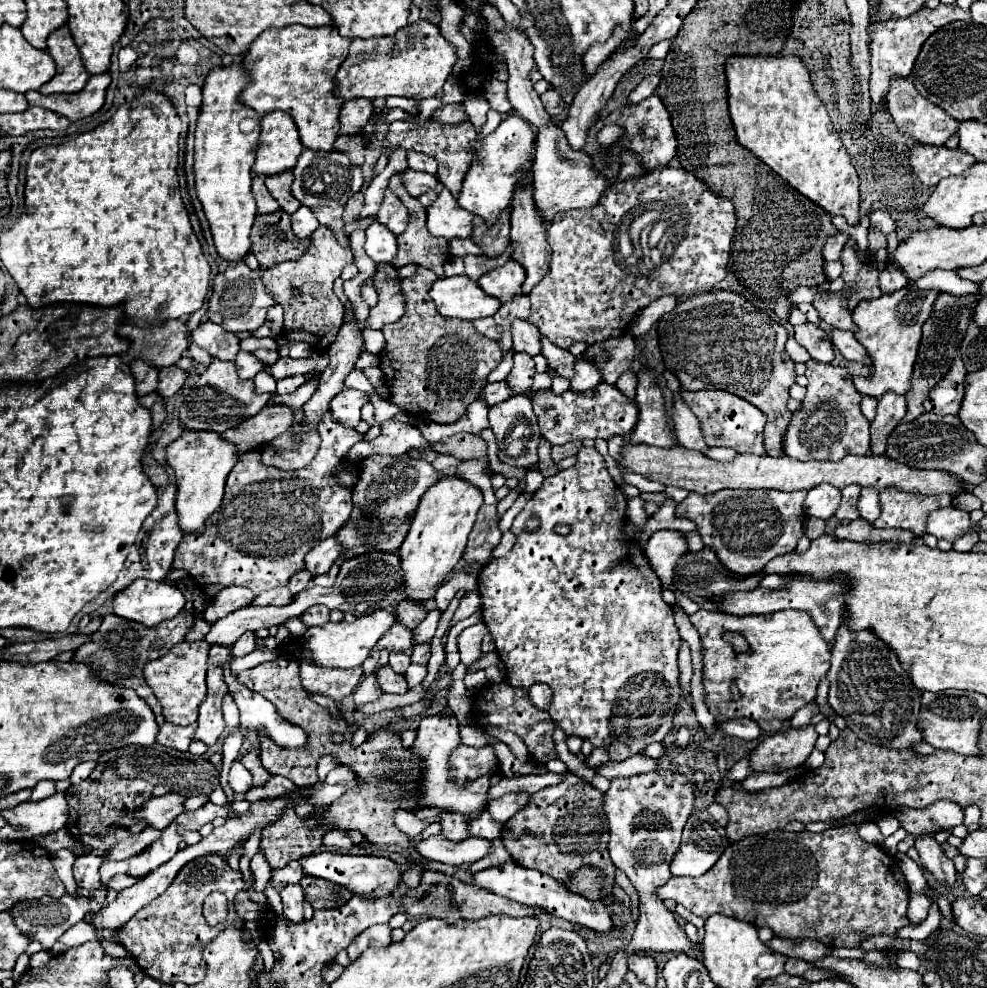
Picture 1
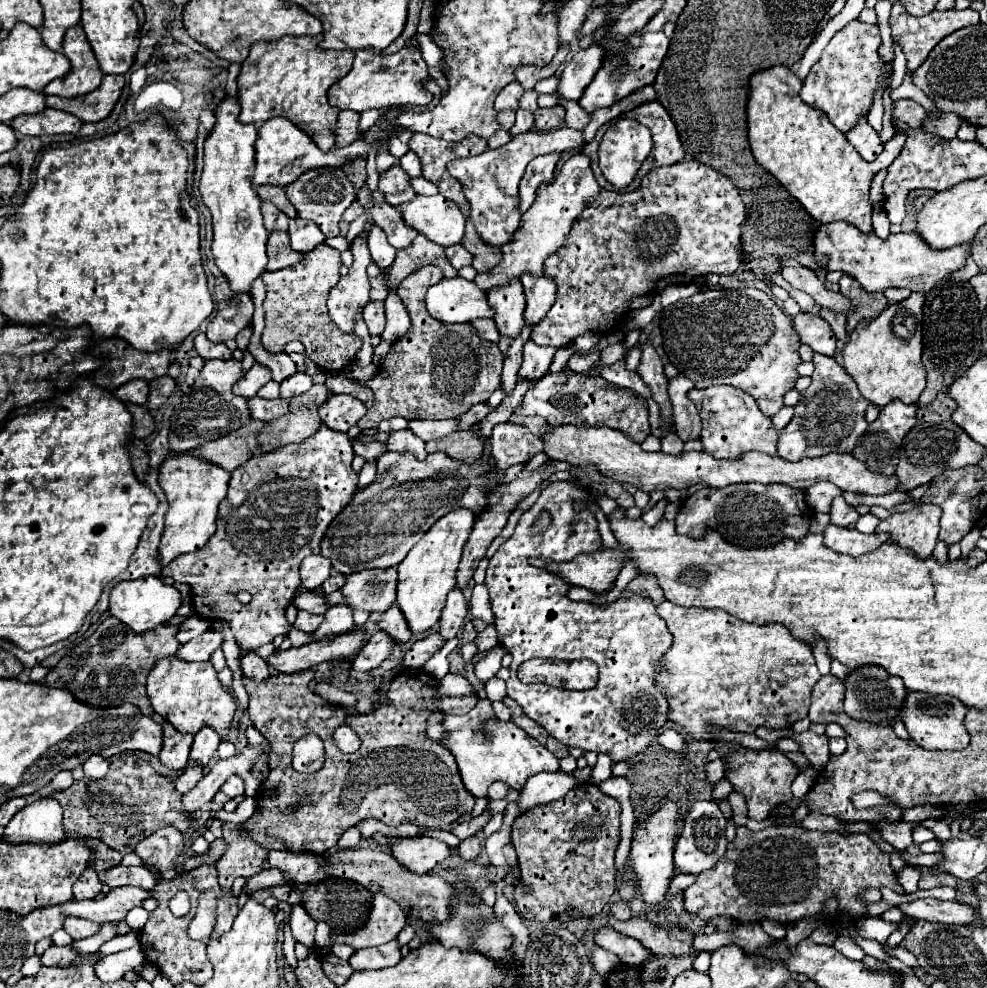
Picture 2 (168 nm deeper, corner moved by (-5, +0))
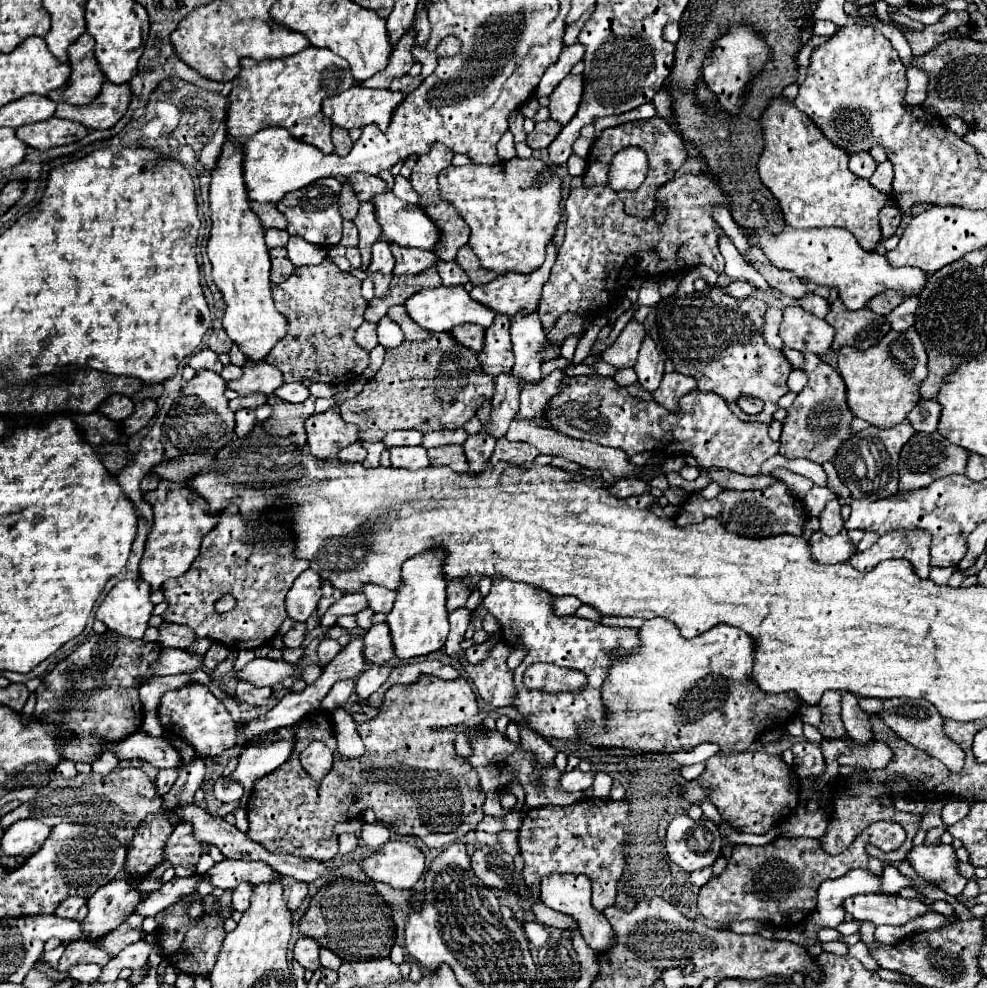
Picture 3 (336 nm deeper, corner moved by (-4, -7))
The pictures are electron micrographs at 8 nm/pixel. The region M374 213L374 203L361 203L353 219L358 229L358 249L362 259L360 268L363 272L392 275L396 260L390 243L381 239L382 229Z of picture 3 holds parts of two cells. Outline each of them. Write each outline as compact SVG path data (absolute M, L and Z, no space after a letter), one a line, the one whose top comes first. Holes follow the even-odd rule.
M361 203L358 214L353 219L358 229L358 249L362 259L360 268L363 272L368 272L369 265L371 265L372 246L381 238L382 233L374 213L374 203Z
M378 239L372 246L371 265L368 273L380 272L385 275L392 275L395 267L395 257L391 253L390 243Z

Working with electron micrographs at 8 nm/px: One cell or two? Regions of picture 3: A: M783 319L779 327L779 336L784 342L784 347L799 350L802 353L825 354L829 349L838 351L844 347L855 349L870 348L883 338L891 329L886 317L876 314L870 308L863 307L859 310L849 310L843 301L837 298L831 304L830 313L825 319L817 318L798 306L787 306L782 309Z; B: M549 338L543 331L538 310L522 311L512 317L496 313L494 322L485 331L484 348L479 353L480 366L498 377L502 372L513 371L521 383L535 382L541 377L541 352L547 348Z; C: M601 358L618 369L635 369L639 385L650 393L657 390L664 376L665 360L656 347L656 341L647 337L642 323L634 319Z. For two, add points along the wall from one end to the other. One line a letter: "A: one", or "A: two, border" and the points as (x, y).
A: two, border (823, 319), (834, 330), (832, 348)
B: two, border (511, 317), (509, 333), (513, 355), (512, 370)
C: two, border (646, 336), (642, 340), (636, 361), (631, 366)

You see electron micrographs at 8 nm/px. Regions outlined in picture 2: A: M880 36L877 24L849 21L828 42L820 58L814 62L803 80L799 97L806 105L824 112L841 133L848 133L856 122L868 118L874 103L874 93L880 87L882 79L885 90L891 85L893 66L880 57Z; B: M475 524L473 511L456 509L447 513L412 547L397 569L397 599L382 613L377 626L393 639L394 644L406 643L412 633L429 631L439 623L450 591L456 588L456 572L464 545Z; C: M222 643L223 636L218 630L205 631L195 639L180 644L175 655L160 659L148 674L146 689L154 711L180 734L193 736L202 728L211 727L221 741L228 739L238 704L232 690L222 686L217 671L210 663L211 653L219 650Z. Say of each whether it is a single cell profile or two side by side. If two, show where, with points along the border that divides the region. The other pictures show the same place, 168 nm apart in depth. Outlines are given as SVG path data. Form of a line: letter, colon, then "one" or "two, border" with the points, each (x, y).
A: one
B: two, border (395, 604), (403, 615), (405, 623), (413, 632)
C: two, border (175, 655), (177, 658), (187, 661), (209, 660)

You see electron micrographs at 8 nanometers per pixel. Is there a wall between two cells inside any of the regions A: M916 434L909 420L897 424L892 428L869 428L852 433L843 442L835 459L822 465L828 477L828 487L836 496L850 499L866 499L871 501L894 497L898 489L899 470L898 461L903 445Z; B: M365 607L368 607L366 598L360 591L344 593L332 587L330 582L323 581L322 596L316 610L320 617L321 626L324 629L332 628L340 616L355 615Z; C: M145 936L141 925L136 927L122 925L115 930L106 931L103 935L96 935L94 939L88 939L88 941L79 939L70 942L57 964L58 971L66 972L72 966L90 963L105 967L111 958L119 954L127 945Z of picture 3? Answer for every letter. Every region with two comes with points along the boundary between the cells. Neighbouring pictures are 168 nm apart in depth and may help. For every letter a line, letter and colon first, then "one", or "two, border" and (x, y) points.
A: two, border (832, 461), (831, 463), (836, 470), (838, 478), (850, 491), (852, 497)
B: two, border (344, 594), (331, 605), (319, 616)
C: two, border (87, 942), (100, 949), (112, 956)

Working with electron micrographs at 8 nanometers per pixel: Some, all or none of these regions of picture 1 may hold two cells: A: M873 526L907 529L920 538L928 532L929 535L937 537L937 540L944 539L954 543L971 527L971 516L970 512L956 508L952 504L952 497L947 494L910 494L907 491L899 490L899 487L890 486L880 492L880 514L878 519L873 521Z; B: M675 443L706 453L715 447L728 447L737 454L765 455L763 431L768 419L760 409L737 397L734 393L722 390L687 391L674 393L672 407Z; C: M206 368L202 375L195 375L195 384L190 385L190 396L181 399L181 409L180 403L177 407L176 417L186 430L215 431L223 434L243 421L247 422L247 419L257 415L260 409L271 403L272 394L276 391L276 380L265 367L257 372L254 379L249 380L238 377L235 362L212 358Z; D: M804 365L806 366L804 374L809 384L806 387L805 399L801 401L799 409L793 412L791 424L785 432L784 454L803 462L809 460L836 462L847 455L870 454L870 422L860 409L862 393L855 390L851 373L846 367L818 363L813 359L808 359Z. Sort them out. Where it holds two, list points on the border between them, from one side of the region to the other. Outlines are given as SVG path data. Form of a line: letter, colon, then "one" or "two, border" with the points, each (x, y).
A: two, border (951, 505), (936, 508), (927, 517), (927, 531)
B: two, border (680, 393), (681, 400), (697, 419), (703, 439), (711, 448)
C: two, border (252, 379), (256, 391), (272, 393)
D: one

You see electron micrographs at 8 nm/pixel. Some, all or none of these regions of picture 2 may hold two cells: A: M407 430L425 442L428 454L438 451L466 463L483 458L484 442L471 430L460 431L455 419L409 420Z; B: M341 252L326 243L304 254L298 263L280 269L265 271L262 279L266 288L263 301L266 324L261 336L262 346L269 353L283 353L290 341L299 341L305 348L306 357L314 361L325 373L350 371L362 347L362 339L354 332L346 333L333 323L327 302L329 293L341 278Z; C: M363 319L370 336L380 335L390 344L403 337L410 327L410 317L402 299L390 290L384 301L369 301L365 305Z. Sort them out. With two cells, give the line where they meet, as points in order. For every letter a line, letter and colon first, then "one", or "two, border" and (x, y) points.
A: two, border (458, 430), (441, 437), (425, 442)
B: one
C: two, border (384, 301), (385, 324), (381, 335)

